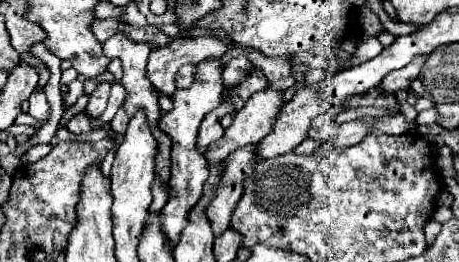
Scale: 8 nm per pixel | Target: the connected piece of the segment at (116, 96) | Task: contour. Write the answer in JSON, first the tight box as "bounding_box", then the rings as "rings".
{"bounding_box":[91,83,125,130],"rings":[[[113,83],[107,108],[100,117],[91,121],[92,128],[97,130],[100,128],[100,125],[110,123],[118,109],[123,105],[125,97],[125,88],[119,83]]]}

